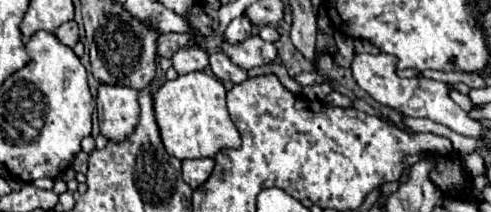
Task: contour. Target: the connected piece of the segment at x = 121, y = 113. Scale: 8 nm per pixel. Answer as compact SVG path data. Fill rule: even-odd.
M102 84L98 88L96 104L98 104L100 134L106 140L122 142L134 132L140 114L136 90L128 86Z

